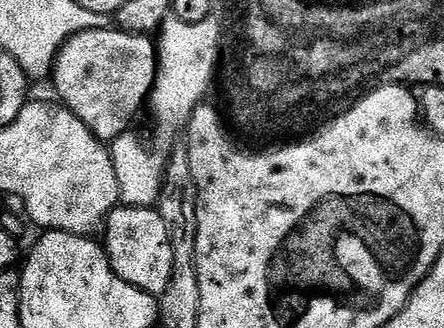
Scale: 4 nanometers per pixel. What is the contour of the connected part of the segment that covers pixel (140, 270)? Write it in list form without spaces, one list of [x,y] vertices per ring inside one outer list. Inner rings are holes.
[[[120,204],[107,217],[106,233],[107,258],[118,277],[141,291],[156,295],[169,287],[169,279],[173,279],[173,243],[169,243],[169,231],[165,231],[158,208]]]

